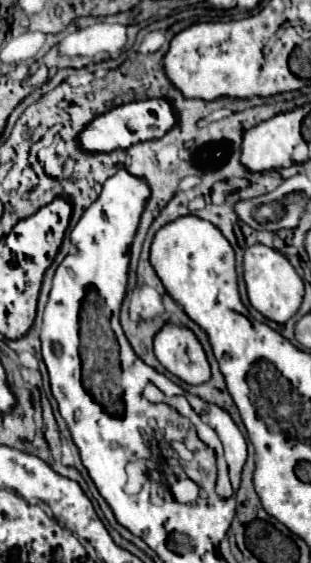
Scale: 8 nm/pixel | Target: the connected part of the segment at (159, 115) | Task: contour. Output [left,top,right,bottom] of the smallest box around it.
[79,99,177,151]

